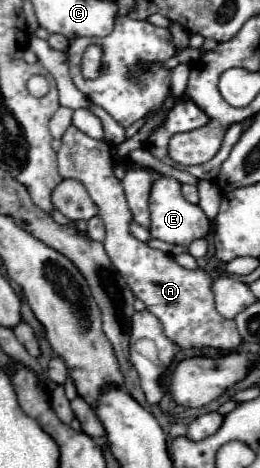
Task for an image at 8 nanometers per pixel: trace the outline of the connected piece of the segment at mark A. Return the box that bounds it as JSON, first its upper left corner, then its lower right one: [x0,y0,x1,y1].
[58,125,242,351]

